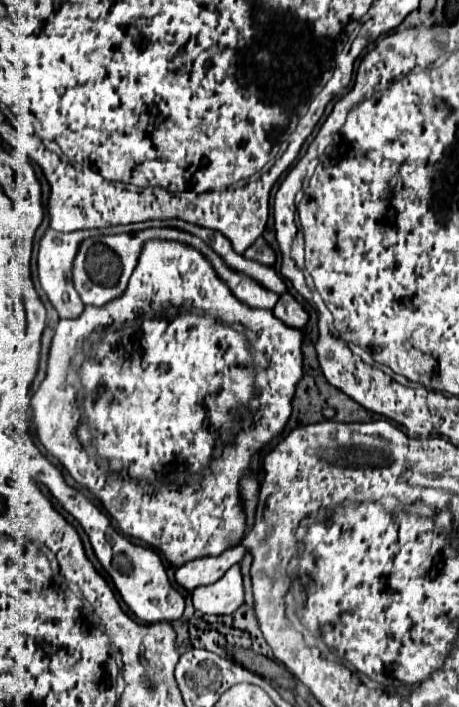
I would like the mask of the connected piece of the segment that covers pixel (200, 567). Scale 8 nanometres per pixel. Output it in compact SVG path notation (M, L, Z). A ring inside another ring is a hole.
M238 544L220 556L208 556L208 558L192 560L192 562L188 562L176 570L176 582L180 586L184 586L186 590L214 584L216 580L222 578L222 574L226 574L226 570L230 566L240 564L244 554L246 554L246 548L242 544Z

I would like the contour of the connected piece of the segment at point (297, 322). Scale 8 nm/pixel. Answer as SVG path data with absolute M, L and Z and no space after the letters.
M284 292L278 300L278 304L274 306L274 316L294 328L304 328L310 318L308 312L304 310L304 306L288 292Z

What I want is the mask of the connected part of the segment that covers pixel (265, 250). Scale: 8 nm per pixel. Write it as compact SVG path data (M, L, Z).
M262 236L244 252L244 256L252 258L252 260L258 260L262 264L274 264L276 262L276 252L272 250L272 246Z

